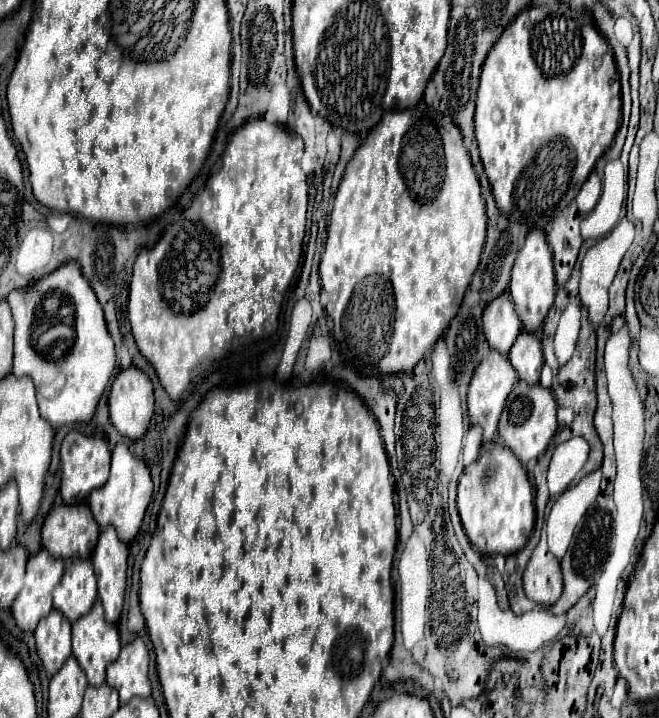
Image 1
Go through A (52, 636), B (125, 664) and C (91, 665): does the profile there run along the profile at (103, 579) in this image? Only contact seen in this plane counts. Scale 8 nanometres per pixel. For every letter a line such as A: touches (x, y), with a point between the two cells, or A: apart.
A: apart
B: apart
C: touches (103, 613)

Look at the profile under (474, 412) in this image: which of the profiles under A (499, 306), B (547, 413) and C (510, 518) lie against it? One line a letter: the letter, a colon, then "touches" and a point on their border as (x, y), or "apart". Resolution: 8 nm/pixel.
A: touches (499, 353)
B: touches (503, 409)
C: touches (490, 441)

